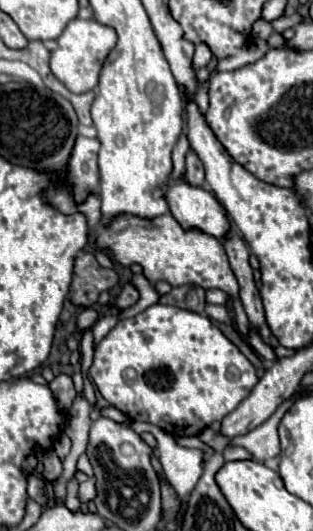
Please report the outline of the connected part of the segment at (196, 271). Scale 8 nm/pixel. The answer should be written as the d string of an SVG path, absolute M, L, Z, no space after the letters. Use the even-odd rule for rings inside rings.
M53 188L47 190L47 200L57 206L63 214L73 214L73 212L83 212L87 216L89 226L97 226L99 238L97 244L99 248L109 248L115 256L115 260L123 266L131 266L131 264L141 264L143 266L143 274L147 276L147 280L151 284L165 280L171 286L183 286L183 284L197 284L205 290L211 288L219 288L223 292L227 292L231 296L231 300L235 302L235 322L239 332L247 338L247 330L249 330L249 320L247 314L239 302L239 284L237 278L229 266L227 254L223 244L217 238L211 238L209 234L191 228L185 230L173 216L171 212L167 212L165 216L153 218L153 220L143 220L137 216L117 216L113 220L113 224L109 228L101 226L101 210L99 210L99 198L97 196L89 196L81 206L75 204L71 192L67 188Z

